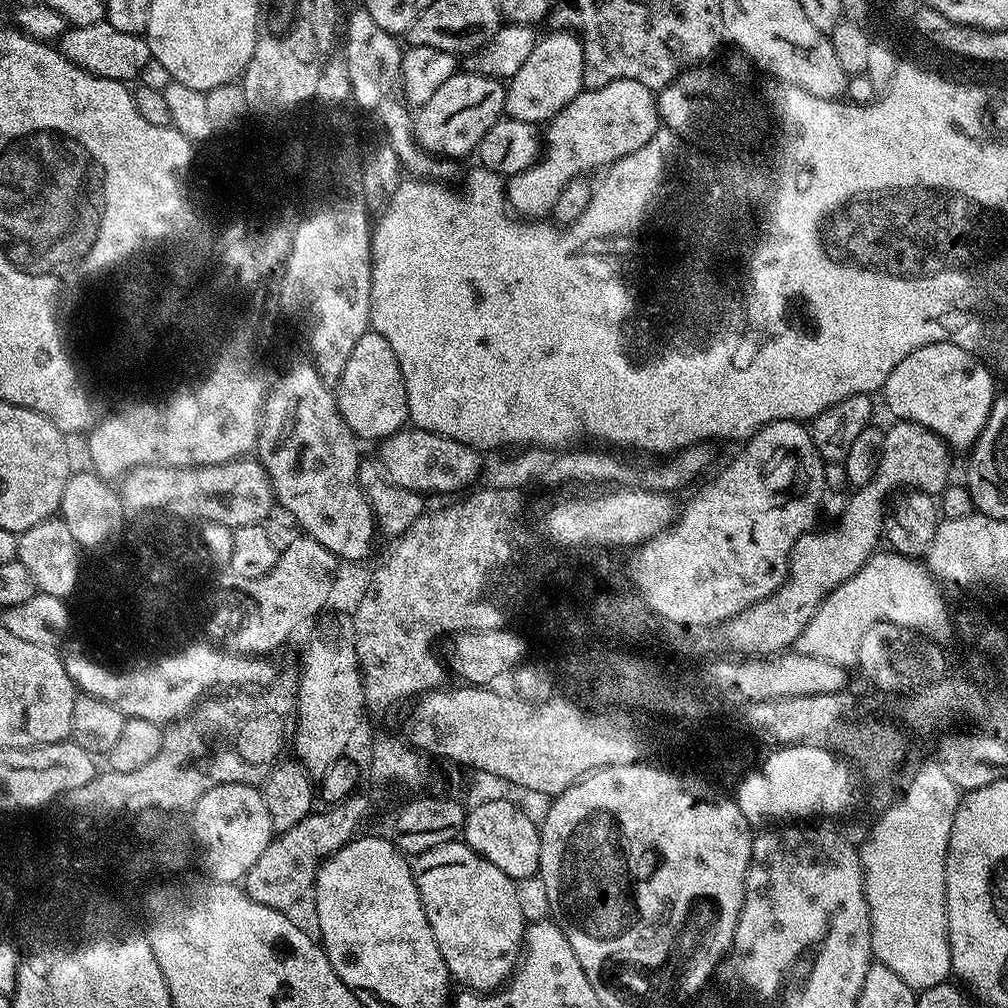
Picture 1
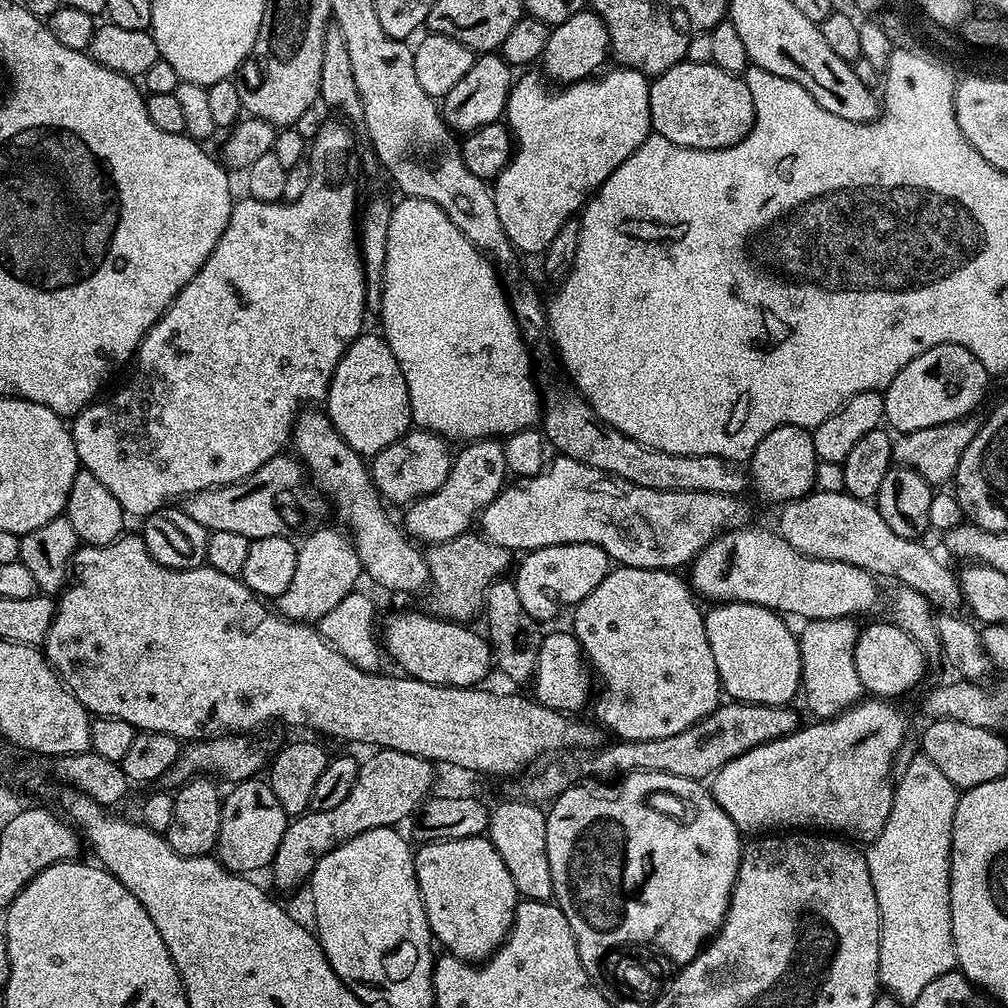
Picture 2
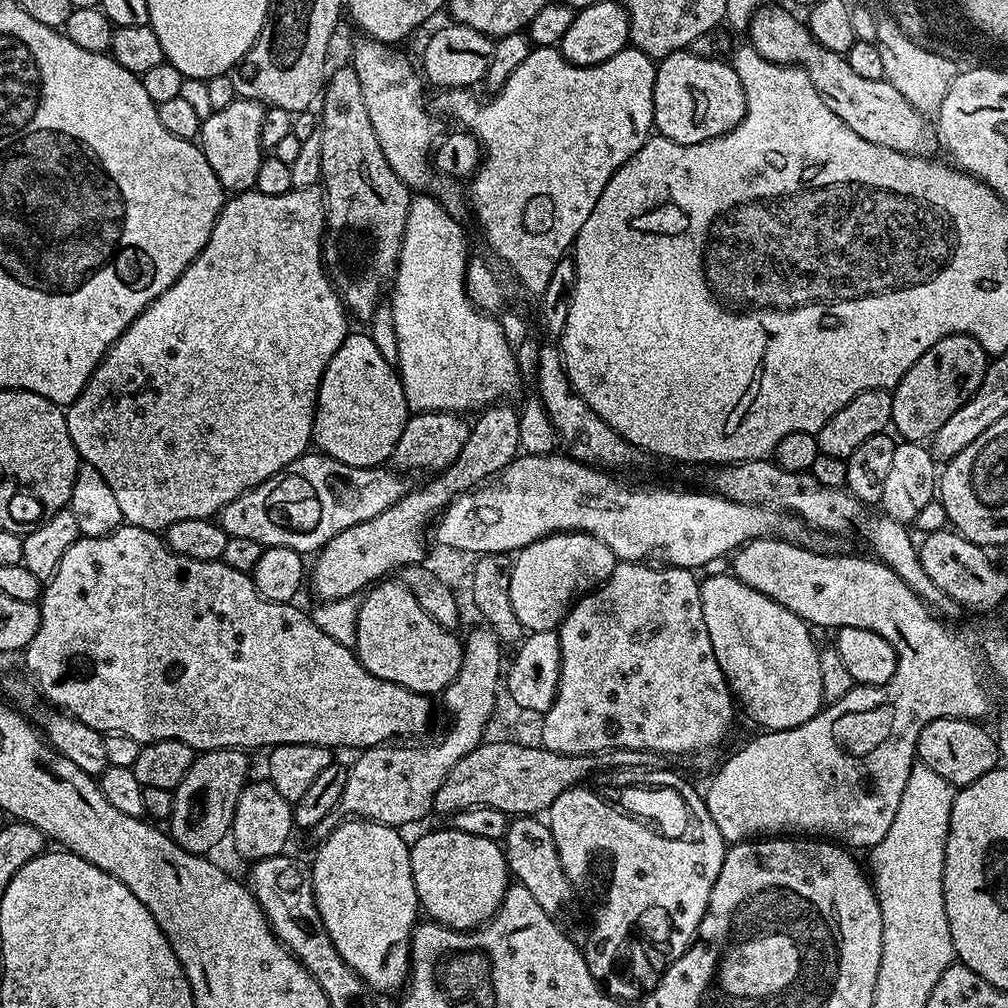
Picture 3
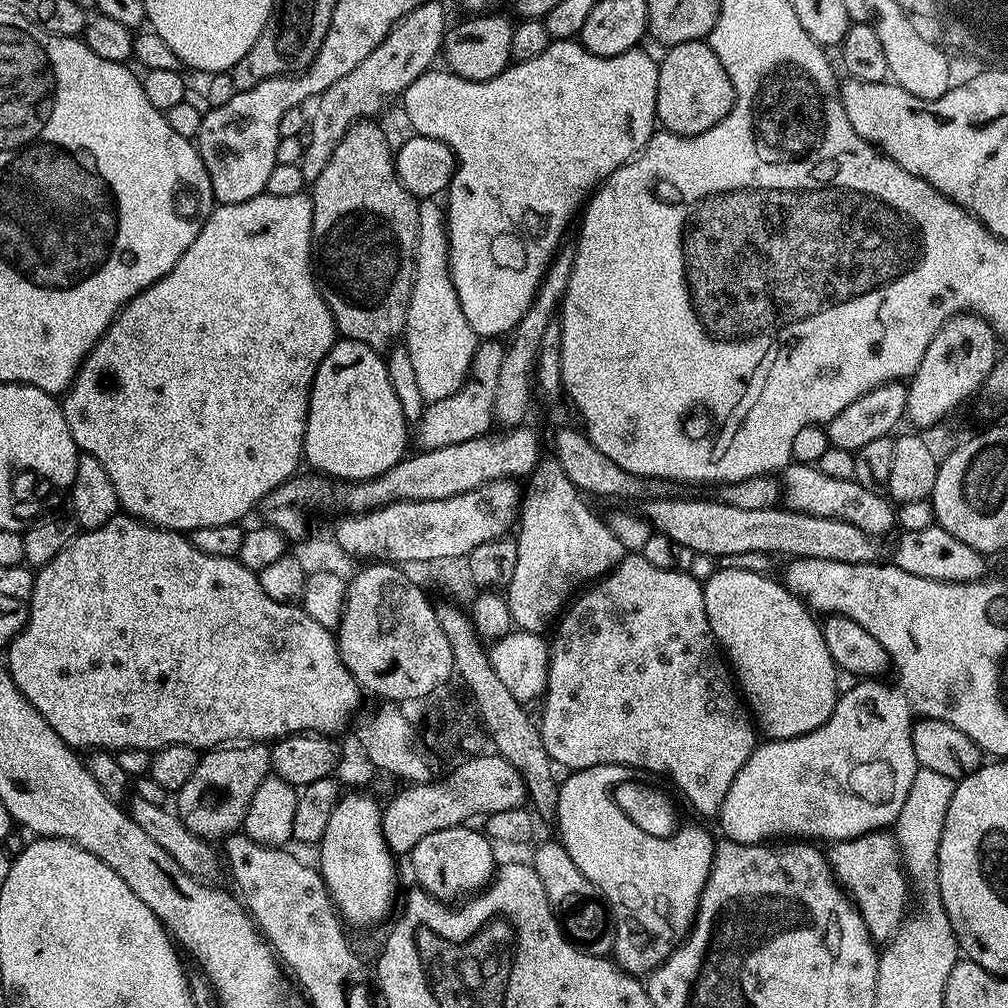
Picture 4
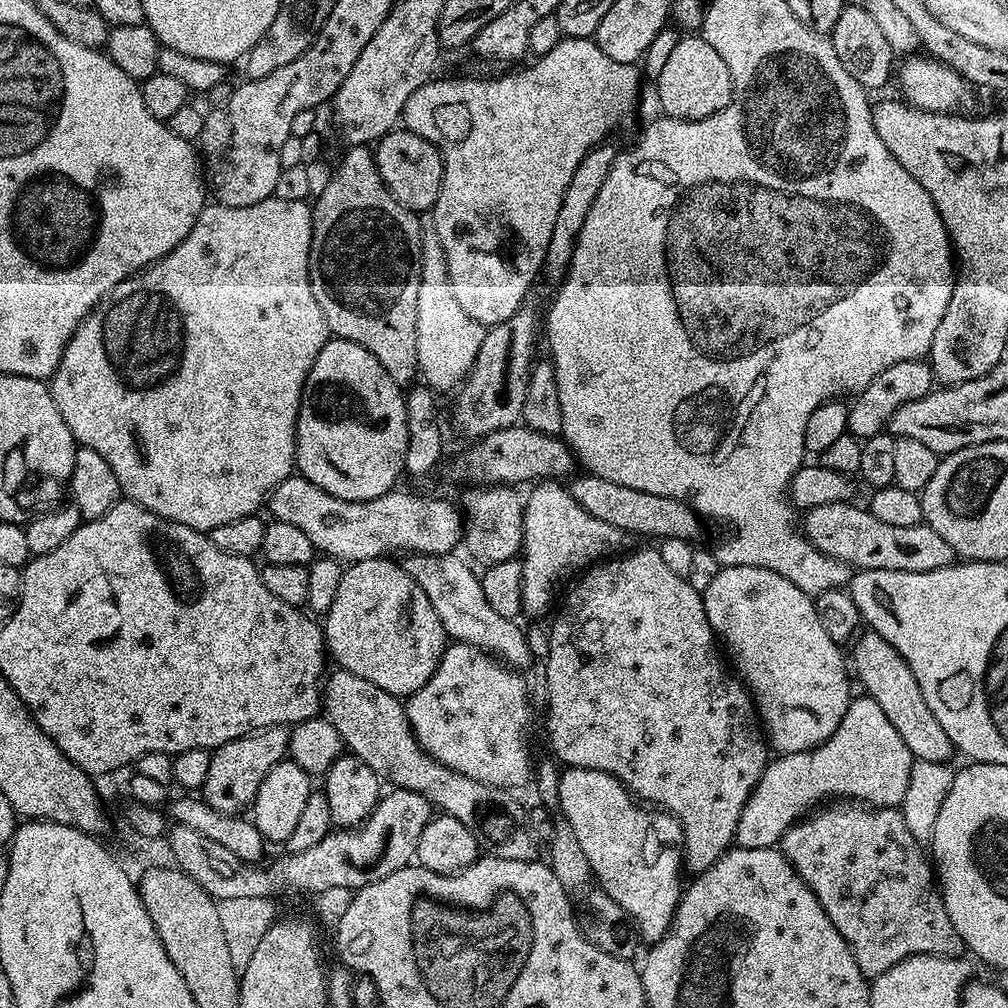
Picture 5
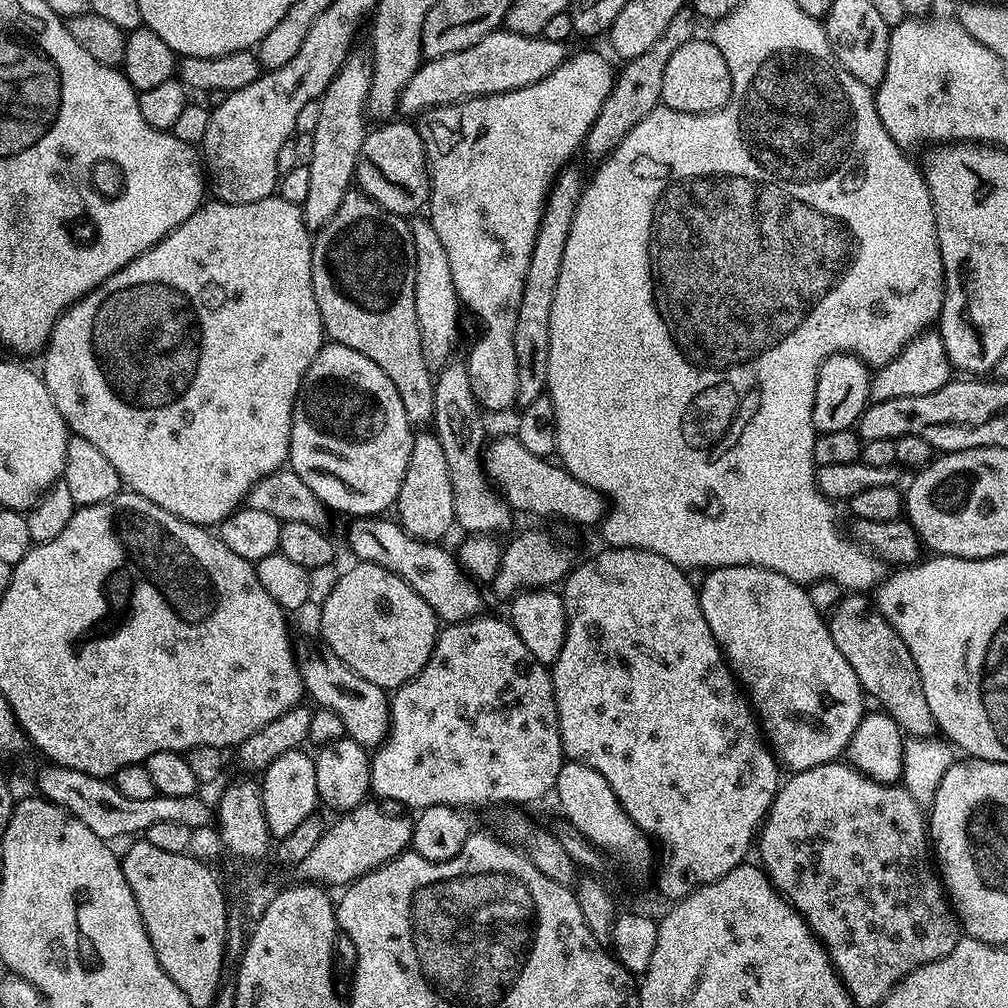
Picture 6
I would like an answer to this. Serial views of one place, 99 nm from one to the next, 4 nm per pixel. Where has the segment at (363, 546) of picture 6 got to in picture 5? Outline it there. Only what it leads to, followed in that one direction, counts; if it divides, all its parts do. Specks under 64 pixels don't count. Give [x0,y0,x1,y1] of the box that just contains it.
[402,552,534,670]

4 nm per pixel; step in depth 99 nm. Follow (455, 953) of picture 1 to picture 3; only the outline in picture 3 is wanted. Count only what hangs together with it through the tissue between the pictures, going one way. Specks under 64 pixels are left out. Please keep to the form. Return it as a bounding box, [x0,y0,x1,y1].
[410,826,510,932]

